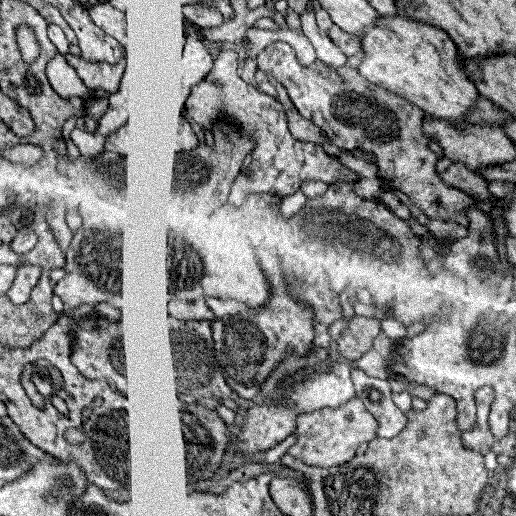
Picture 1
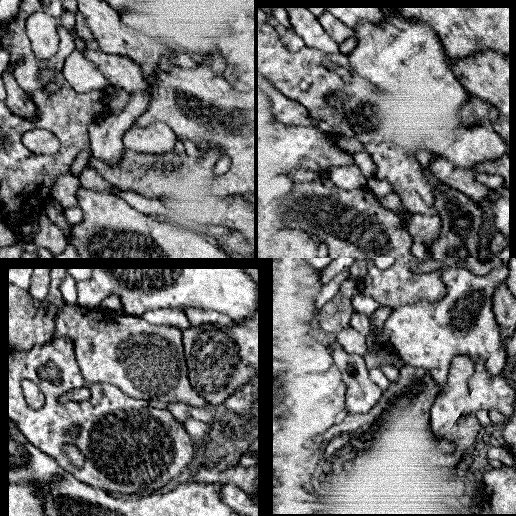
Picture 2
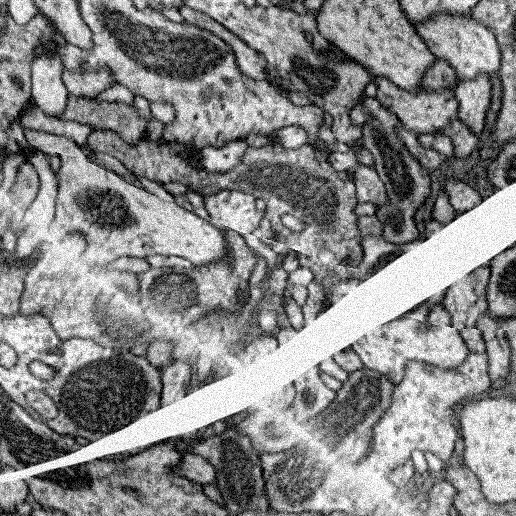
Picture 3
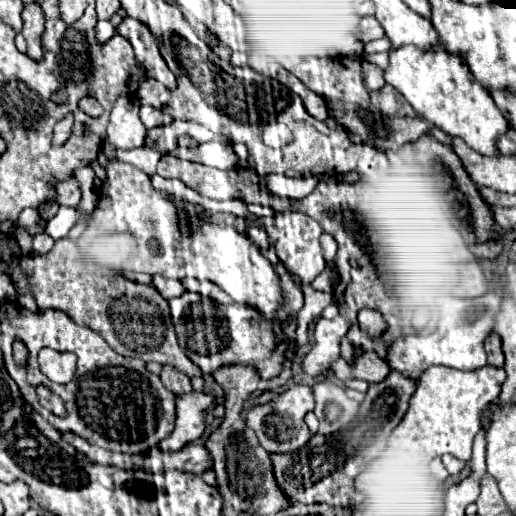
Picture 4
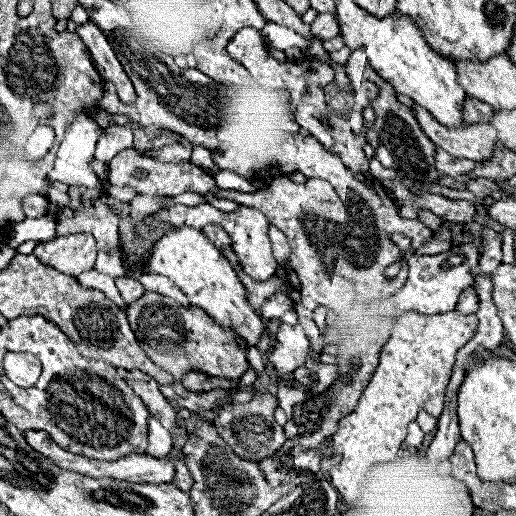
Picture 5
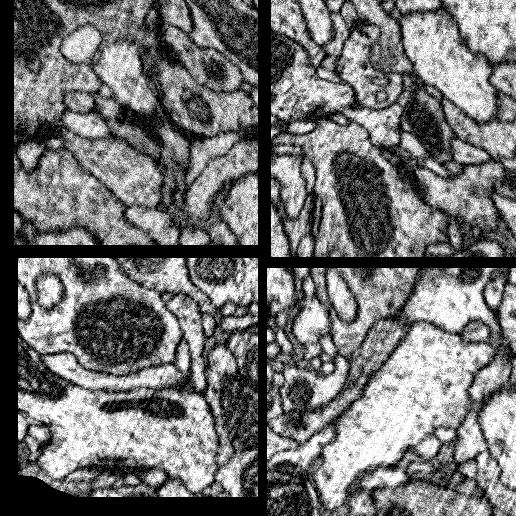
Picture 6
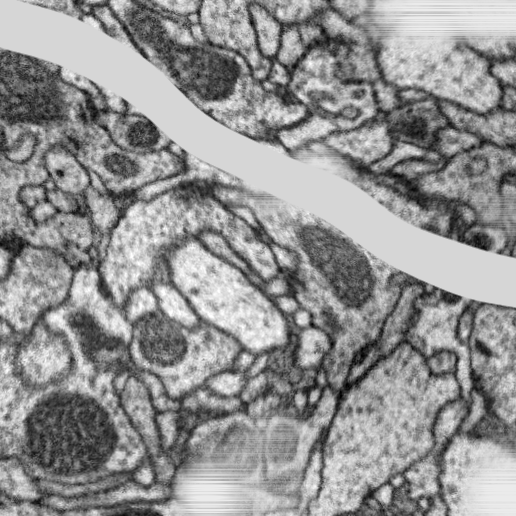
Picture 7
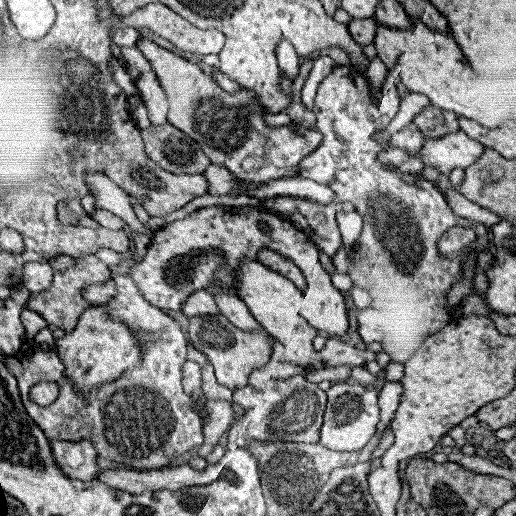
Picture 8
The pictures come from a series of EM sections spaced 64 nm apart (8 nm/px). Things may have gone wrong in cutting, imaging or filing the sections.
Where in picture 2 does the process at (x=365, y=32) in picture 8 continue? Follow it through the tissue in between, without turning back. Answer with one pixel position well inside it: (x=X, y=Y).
(x=340, y=33)

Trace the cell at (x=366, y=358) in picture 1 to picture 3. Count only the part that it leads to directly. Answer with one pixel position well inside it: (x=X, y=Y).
(x=295, y=314)

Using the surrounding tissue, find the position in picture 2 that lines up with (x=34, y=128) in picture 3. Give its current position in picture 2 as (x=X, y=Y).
(x=93, y=191)

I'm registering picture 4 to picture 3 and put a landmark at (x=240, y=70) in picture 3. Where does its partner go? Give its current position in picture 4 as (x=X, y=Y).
(x=305, y=115)

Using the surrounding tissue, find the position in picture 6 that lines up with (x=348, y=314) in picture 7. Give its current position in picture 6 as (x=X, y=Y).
(x=355, y=287)

